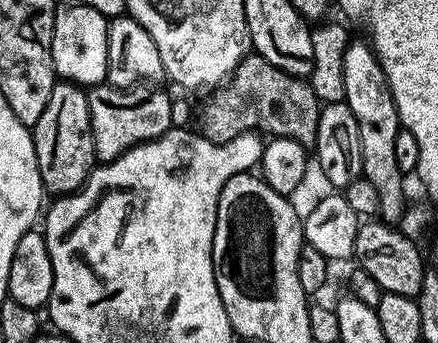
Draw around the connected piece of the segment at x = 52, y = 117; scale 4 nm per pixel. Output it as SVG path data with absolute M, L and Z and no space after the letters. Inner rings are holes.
M56 82L49 105L45 105L45 113L41 113L41 121L33 129L33 138L44 192L52 191L55 197L72 195L97 163L87 91L74 83Z

